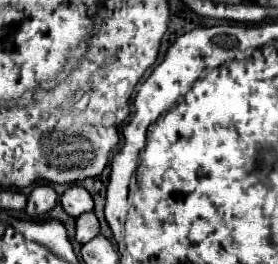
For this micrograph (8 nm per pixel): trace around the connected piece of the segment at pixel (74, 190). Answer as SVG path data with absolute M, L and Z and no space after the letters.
M69 187L61 195L61 205L71 217L79 217L81 213L93 211L93 199L83 187Z

